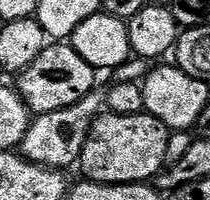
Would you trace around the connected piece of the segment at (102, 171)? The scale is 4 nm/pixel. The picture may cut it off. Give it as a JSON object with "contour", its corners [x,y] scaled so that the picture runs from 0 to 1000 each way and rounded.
{"contour":[[[700,555],[624,580],[471,575],[429,640],[429,685],[390,755],[381,845],[410,875],[395,885],[457,920],[671,920],[729,905],[795,835],[790,775],[810,760],[810,680],[819,685],[814,645],[790,640],[762,590]]]}

